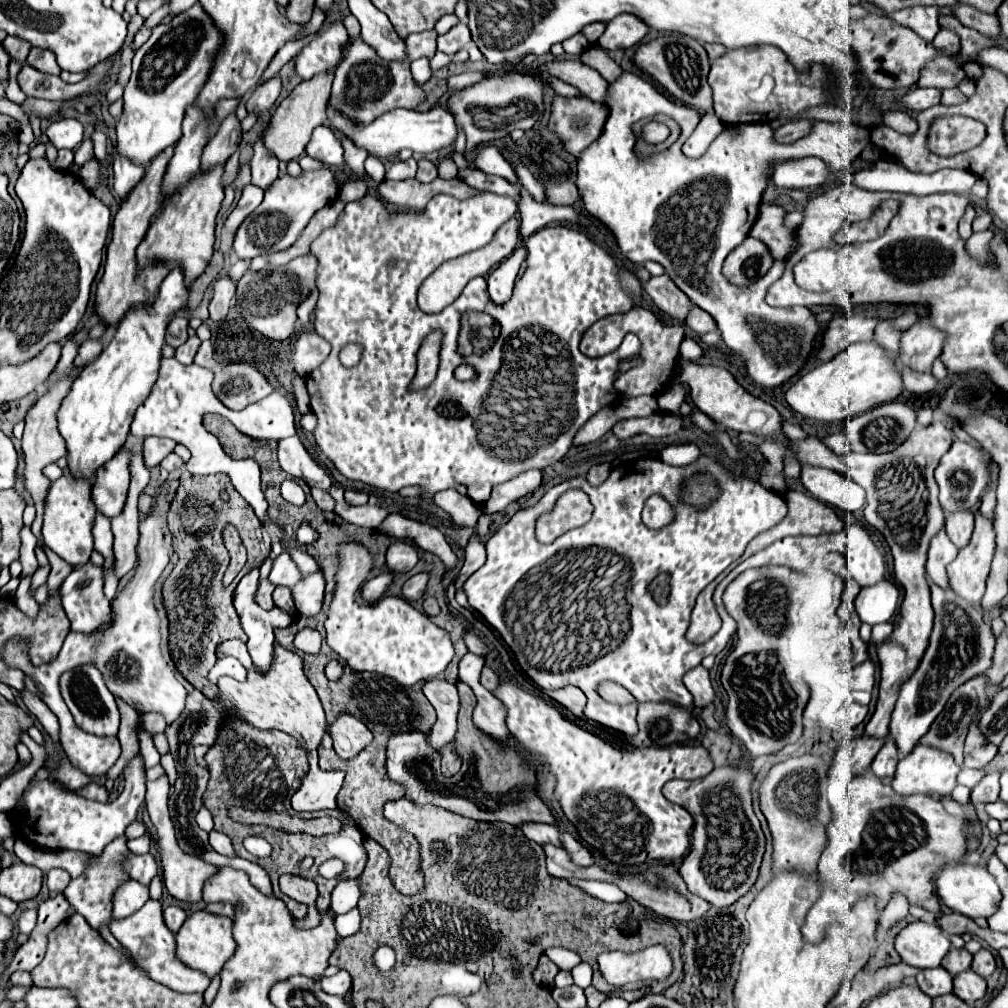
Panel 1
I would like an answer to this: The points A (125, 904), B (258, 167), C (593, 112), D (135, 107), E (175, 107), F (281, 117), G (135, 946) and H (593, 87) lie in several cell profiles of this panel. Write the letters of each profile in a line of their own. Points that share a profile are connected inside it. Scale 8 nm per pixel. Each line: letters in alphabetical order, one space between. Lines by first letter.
A
B
C
D E
F
G
H

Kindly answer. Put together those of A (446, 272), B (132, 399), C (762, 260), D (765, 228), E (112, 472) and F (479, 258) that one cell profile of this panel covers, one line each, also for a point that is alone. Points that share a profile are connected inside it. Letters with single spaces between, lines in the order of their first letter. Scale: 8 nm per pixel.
A F
B
C
D
E

